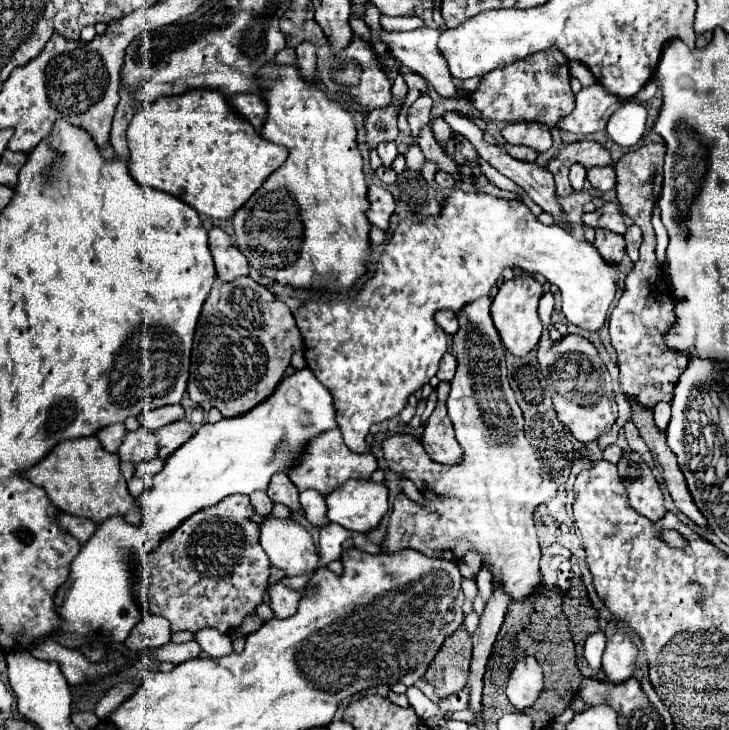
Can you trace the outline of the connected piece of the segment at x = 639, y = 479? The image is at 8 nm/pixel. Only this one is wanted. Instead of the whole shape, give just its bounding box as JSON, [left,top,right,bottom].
[618,452,666,522]

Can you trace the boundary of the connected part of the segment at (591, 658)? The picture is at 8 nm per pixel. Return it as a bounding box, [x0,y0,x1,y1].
[584,630,606,670]

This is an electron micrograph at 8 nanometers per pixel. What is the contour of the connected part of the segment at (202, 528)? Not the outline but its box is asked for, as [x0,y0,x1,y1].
[138,494,270,634]

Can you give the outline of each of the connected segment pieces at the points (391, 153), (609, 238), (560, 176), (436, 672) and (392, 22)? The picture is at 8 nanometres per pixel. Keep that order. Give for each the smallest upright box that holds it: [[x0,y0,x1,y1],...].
[[376,140,398,166],[594,230,626,264],[548,140,612,196],[424,626,472,698],[380,15,423,31]]

